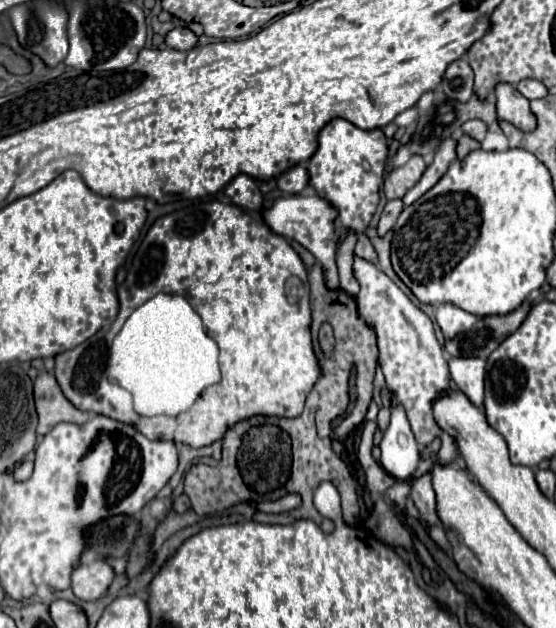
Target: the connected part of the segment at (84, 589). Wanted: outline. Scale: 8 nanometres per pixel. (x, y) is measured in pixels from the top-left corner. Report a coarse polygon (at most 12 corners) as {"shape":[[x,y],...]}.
{"shape":[[86,560],[70,574],[78,600],[98,600],[114,570]]}

